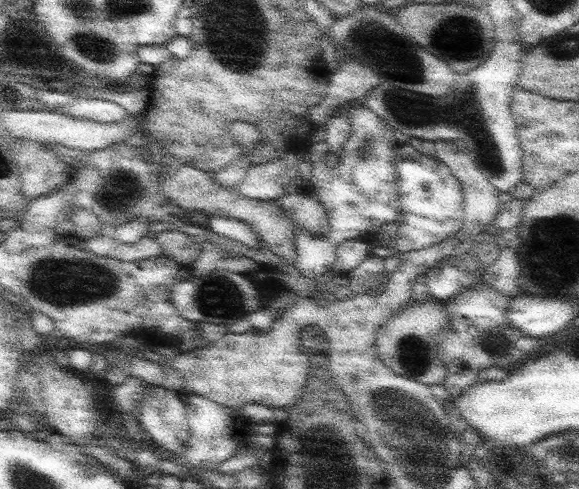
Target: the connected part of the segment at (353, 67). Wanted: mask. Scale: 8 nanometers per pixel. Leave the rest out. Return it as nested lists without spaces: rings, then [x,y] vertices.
[[[344,62],[342,70],[338,66],[336,73],[330,77],[326,100],[311,110],[313,124],[324,125],[326,120],[331,118],[331,111],[346,104],[348,100],[359,98],[359,101],[362,102],[369,92],[381,82],[382,80],[369,66],[364,66],[360,62]]]

